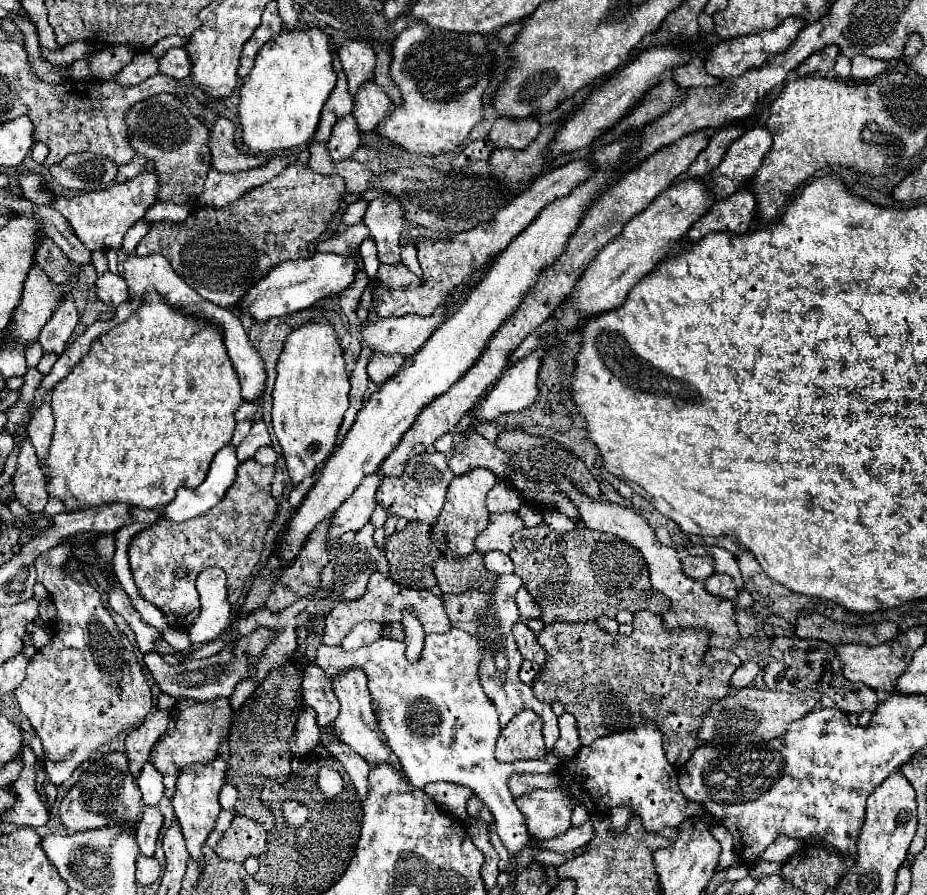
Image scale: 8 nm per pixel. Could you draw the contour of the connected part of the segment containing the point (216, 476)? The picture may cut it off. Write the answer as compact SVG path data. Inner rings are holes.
M232 444L218 450L210 464L206 480L192 490L180 488L176 498L164 508L164 516L172 522L184 522L208 512L224 498L224 492L232 486L238 466L240 466L240 460Z

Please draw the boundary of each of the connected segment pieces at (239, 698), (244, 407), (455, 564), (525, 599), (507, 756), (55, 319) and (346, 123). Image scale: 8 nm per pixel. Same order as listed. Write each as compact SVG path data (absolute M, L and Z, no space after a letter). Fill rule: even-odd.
M246 678L246 680L240 680L240 684L236 684L232 696L230 696L230 706L232 710L238 710L242 706L242 702L254 692L254 688L258 686L258 680L254 678Z
M244 400L244 402L240 404L240 408L234 412L234 418L236 418L236 420L252 420L254 414L256 414L256 404Z
M478 552L460 556L460 560L448 560L448 556L440 556L434 562L434 574L440 590L446 594L460 594L472 588L480 592L492 592L498 578L494 572L484 568L484 560Z
M524 586L516 594L516 604L518 604L518 610L520 610L520 620L540 618L540 608L534 604L532 596L528 594L528 590Z
M520 712L500 732L496 758L500 762L538 760L546 754L542 738L542 720L536 712Z
M66 300L56 312L54 316L48 320L48 324L44 326L44 330L38 336L38 342L42 344L44 352L58 352L62 354L76 324L78 324L80 316L76 310L76 302L74 300Z
M348 114L342 120L338 120L336 126L332 128L332 136L326 142L326 148L330 152L330 158L338 162L338 160L350 158L358 148L358 144L360 144L360 134L358 134L356 120Z

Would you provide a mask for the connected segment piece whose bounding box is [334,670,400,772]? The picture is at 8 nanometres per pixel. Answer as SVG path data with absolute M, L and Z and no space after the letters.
M348 670L342 676L338 676L338 680L334 682L334 694L340 702L340 714L334 720L336 734L344 744L348 744L354 752L358 752L370 766L376 768L380 764L390 764L392 768L396 768L400 772L400 760L396 760L394 752L386 746L386 740L384 740L382 732L378 730L366 682L368 680L366 680L366 674L362 670Z

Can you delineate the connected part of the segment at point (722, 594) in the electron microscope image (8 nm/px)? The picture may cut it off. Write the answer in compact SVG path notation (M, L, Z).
M712 574L708 580L706 580L706 590L712 594L712 596L718 596L718 598L724 598L724 600L734 600L736 598L736 586L734 586L734 580L726 574Z

